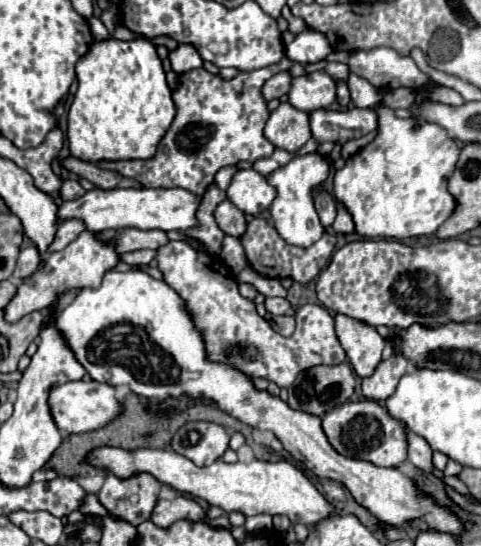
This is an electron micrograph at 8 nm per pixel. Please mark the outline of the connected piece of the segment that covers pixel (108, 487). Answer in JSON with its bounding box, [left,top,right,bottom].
[99,474,161,526]

